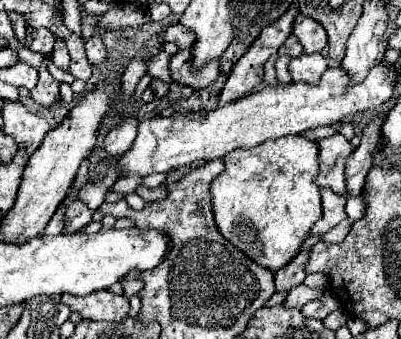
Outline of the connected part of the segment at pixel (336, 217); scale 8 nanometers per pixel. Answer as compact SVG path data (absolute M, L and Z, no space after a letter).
M326 187L320 189L322 193L322 219L318 223L314 223L314 229L308 231L308 237L322 237L324 233L328 233L330 229L334 229L340 221L344 221L346 217L346 211L344 211L344 205L346 205L346 199Z

